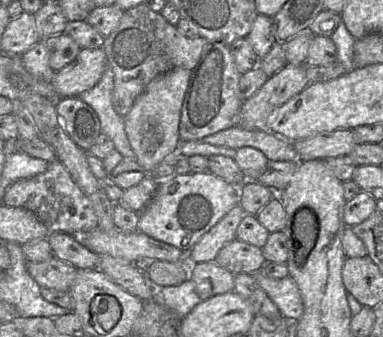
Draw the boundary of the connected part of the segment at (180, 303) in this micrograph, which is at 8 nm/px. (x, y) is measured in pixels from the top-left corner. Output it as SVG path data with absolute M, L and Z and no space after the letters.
M187 280L178 286L158 288L154 300L161 301L164 306L176 313L181 320L202 302L192 280Z

